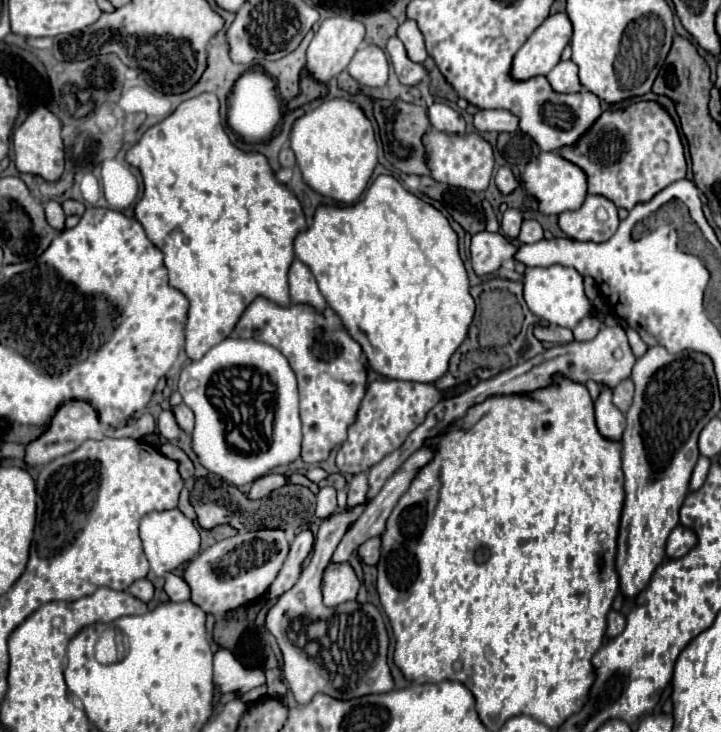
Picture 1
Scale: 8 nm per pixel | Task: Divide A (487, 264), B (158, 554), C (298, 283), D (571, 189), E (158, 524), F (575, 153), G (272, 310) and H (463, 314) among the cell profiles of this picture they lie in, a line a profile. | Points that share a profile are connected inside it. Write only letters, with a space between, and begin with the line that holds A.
A
B E
C
D
F
G
H

